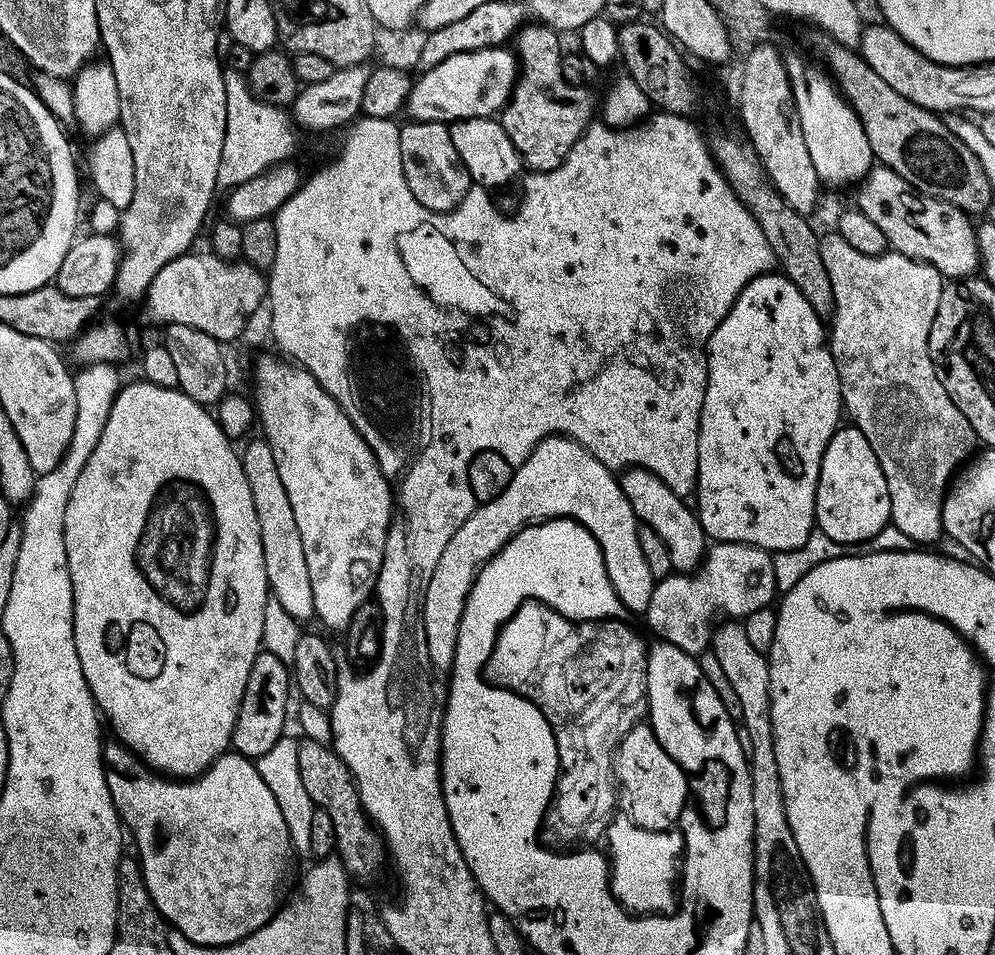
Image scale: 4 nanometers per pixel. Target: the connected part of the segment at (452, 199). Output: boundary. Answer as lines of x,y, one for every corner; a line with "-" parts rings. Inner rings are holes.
417,120
401,123
398,154
402,154
402,174
406,174
410,194
414,194
418,202
431,211
451,212
468,189
473,187
472,176
462,158
458,158
458,150
450,139
448,124

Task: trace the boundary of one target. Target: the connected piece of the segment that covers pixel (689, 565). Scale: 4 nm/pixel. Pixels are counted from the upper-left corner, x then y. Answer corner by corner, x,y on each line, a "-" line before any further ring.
629,468
619,477
622,486
622,494
626,494
626,498
630,502
630,506
634,510
637,521
646,526
651,526
662,538
662,542
666,542
666,550
670,550
670,562
673,569
677,573
692,574
697,571
701,561
704,559
706,551
706,537
704,528
700,525
700,518
696,515
691,507
686,505
685,497
674,494
674,490
670,490
670,486
666,486
666,482
662,482
652,472
647,472
645,468

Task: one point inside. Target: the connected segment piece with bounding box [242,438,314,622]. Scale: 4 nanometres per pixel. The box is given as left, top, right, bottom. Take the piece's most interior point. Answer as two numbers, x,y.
288,577

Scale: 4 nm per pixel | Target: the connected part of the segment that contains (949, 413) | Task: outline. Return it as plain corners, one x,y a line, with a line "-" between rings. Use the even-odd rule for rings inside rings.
838,234
824,236
820,241
822,262
826,262
826,274
830,274
830,286
834,290
834,307
830,317
830,347
834,366
838,370
842,408
851,423
870,442
870,450
876,448
948,448
948,440
940,440
952,424
960,424
966,414
954,406
946,386
934,370
930,358
930,330
934,314
938,314
938,302
942,298
945,277
934,266
921,260
912,260
900,252
891,250
881,256
858,254
846,238

